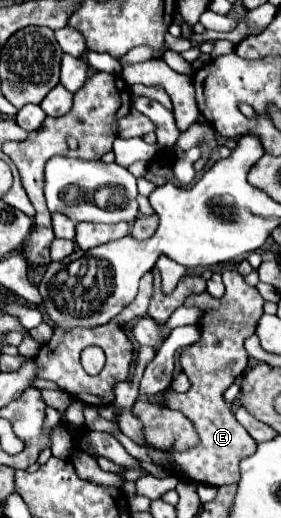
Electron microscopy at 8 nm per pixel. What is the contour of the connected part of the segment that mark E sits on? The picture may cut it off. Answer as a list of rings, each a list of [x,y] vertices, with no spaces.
[[[223,272],[223,284],[225,294],[221,298],[213,298],[207,290],[187,298],[185,306],[195,306],[201,310],[197,320],[201,336],[195,344],[183,348],[179,356],[181,368],[191,380],[191,388],[187,394],[165,394],[165,406],[181,410],[195,424],[201,438],[201,444],[187,452],[171,450],[173,460],[179,470],[183,470],[183,478],[211,486],[235,484],[239,480],[239,462],[251,456],[257,446],[231,414],[231,404],[223,402],[221,396],[235,382],[235,378],[247,370],[249,356],[243,344],[255,334],[257,322],[263,316],[263,298],[253,286],[247,286],[243,276],[237,272]]]

